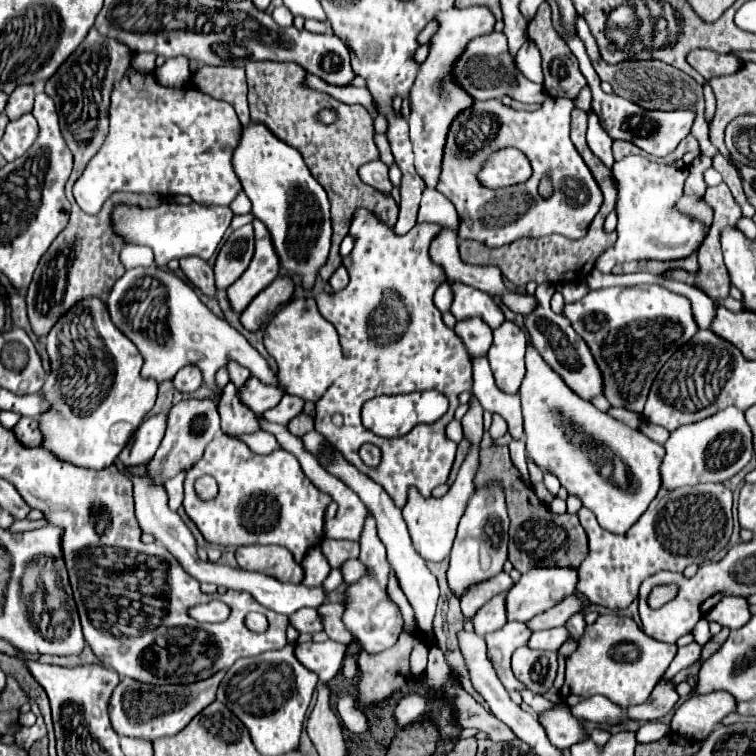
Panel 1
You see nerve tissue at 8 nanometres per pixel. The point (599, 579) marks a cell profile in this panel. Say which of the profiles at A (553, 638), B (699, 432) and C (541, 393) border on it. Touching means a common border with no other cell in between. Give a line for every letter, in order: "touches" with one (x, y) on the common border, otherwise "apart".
A: apart
B: touches (690, 485)
C: touches (629, 528)

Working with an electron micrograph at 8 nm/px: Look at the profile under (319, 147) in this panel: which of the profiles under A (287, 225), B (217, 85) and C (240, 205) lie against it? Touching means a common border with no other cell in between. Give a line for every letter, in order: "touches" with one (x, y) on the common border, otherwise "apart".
A: touches (313, 177)
B: touches (246, 94)
C: apart

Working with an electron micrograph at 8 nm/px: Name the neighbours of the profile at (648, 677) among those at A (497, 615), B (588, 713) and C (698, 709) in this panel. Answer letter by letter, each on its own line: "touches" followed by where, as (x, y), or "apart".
A: apart
B: touches (606, 698)
C: apart

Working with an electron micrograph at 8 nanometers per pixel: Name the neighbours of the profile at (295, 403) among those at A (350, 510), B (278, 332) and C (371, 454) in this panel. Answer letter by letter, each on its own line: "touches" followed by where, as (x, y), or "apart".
A: touches (272, 422)
B: touches (295, 395)
C: apart

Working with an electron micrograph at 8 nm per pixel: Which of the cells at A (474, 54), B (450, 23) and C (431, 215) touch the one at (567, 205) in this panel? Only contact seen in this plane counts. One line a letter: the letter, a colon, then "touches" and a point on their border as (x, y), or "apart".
A: touches (487, 99)
B: touches (445, 140)
C: touches (451, 203)

